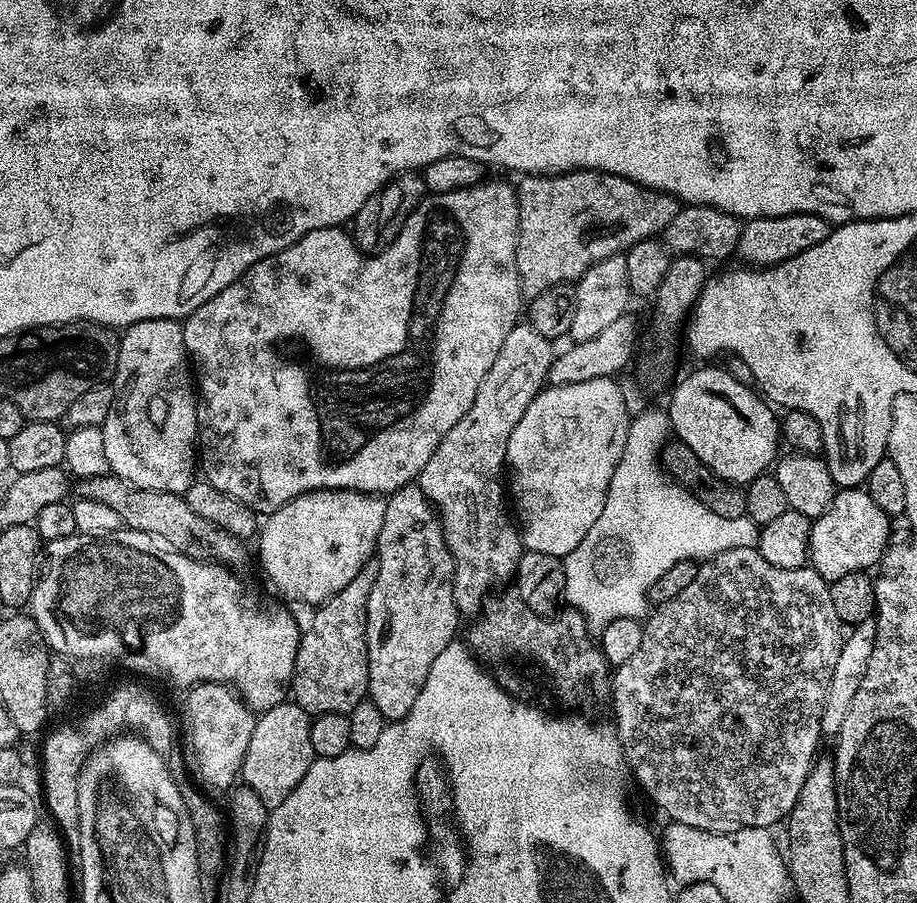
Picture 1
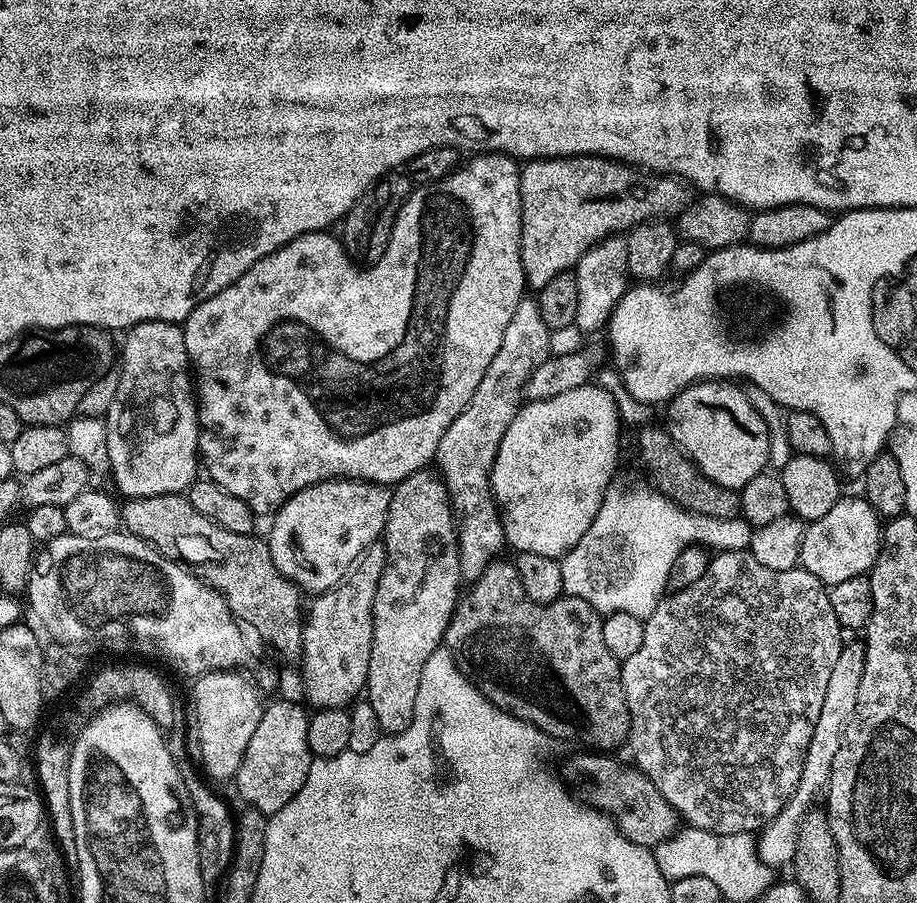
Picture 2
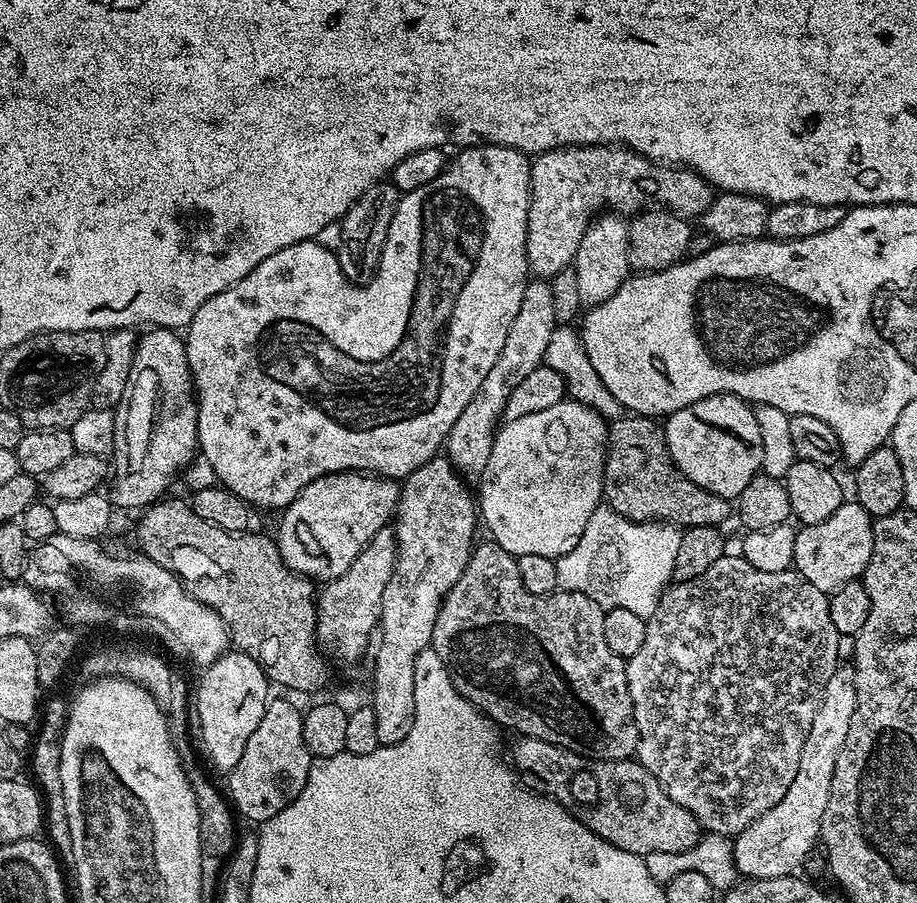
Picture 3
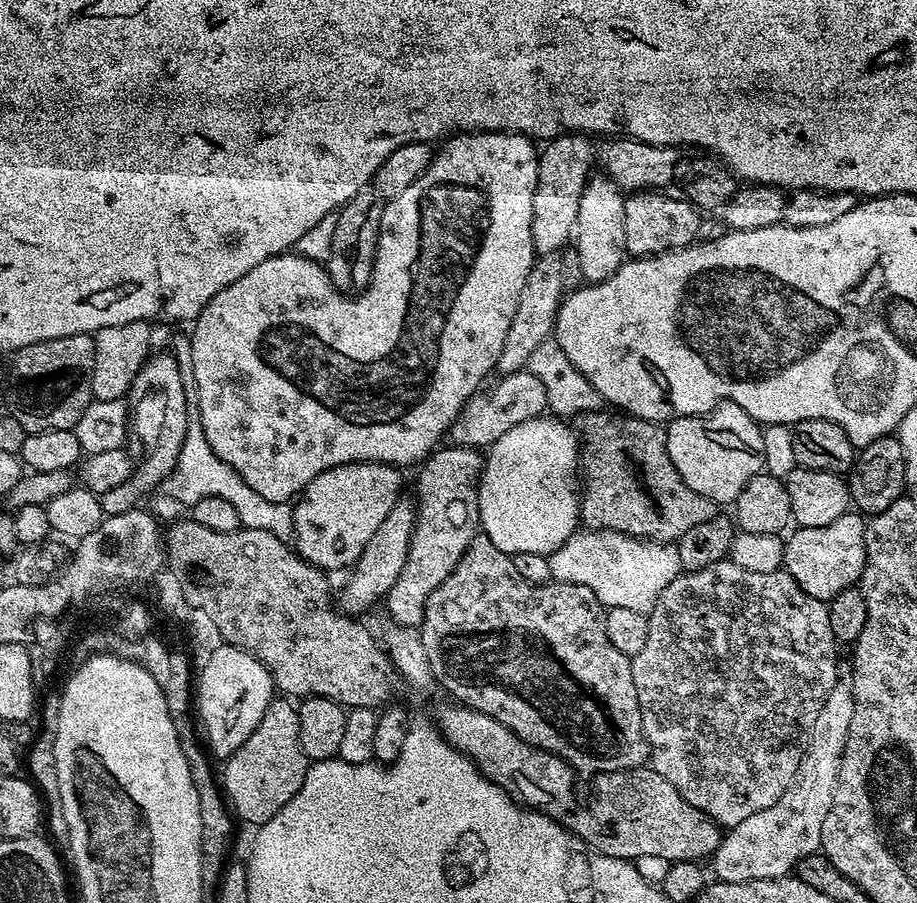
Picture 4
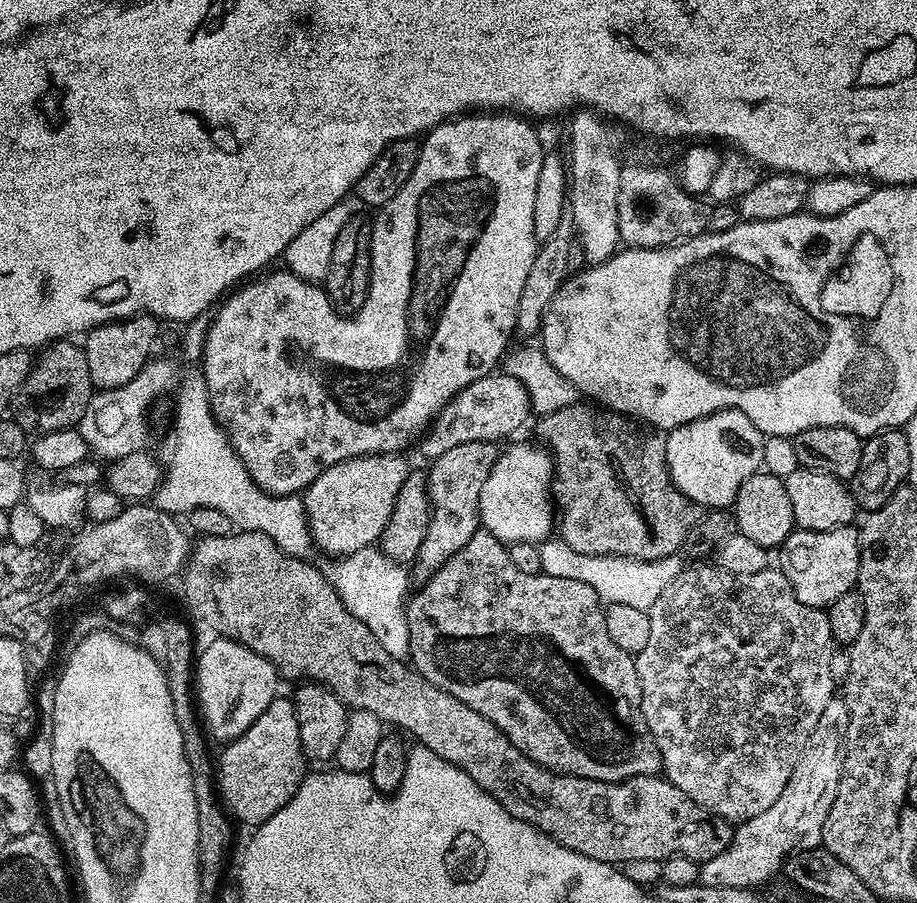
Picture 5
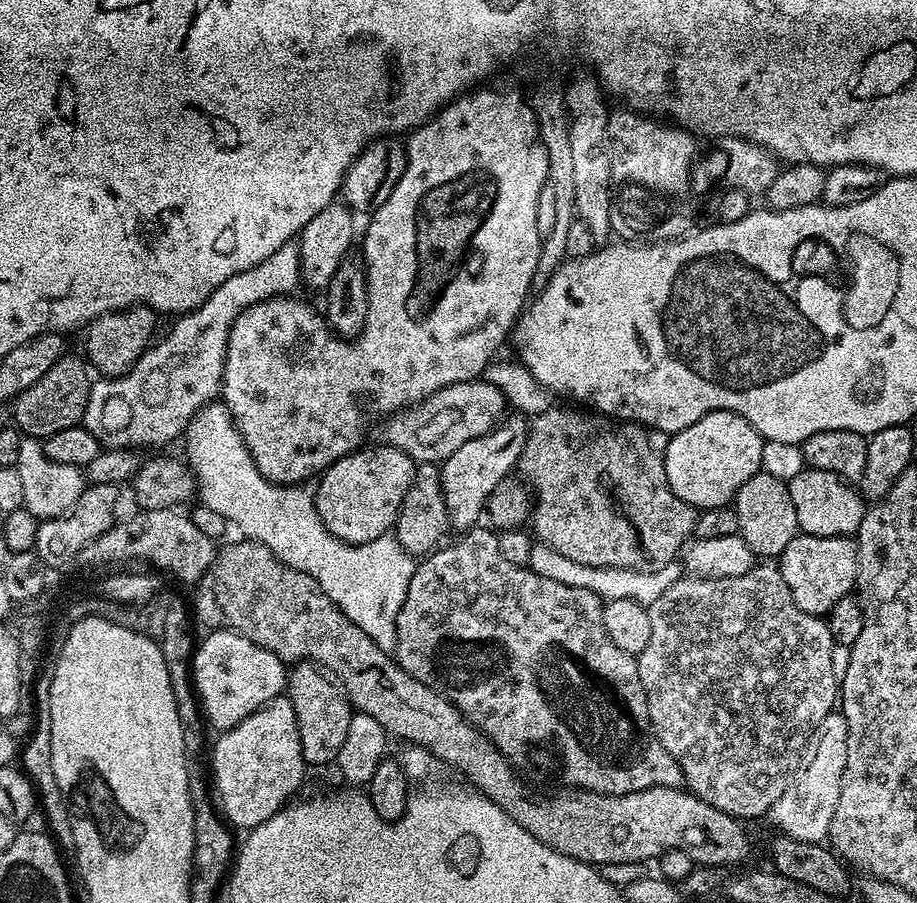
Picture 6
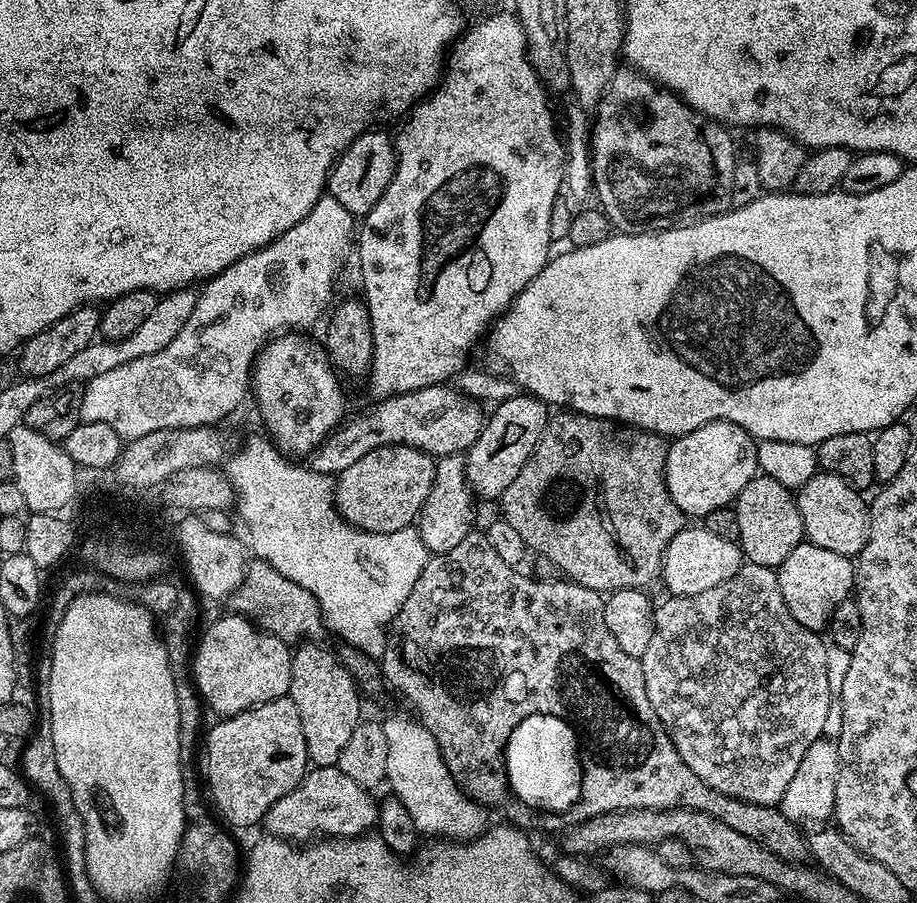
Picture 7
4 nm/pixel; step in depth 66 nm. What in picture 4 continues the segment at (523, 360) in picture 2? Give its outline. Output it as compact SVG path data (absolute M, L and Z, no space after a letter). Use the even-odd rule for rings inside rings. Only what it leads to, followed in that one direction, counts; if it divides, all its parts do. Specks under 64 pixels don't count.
M552 254L541 255L533 263L530 274L526 274L526 283L518 297L518 310L514 310L514 322L510 322L510 331L506 333L506 342L502 342L502 354L496 363L496 368L501 373L521 371L527 365L530 354L553 335L560 301L566 295L562 286L562 263L556 259Z

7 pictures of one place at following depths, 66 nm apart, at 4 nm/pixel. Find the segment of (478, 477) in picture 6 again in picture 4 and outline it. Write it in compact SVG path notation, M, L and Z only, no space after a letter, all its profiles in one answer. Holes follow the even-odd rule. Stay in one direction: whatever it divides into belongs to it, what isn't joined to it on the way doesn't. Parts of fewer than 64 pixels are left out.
M471 446L437 447L436 451L419 465L416 476L416 525L406 554L406 566L386 597L388 612L400 626L418 626L424 621L426 602L430 594L458 566L470 542L481 531L477 477L484 467L485 457Z

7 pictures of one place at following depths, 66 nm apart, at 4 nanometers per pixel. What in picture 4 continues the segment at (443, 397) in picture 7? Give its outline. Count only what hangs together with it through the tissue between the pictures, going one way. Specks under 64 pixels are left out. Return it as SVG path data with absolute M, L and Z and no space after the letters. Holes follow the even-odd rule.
M521 370L501 375L499 378L501 380L489 392L477 392L458 414L450 429L450 440L452 436L453 445L484 450L498 442L498 438L514 426L521 425L527 419L545 415L548 407L546 386L534 373Z

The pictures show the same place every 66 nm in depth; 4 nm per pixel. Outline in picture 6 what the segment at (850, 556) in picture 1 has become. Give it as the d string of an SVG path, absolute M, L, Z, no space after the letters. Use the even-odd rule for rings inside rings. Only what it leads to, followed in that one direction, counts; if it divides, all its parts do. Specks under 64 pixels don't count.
M797 534L778 557L778 567L798 610L824 618L838 598L856 587L856 541L847 536Z

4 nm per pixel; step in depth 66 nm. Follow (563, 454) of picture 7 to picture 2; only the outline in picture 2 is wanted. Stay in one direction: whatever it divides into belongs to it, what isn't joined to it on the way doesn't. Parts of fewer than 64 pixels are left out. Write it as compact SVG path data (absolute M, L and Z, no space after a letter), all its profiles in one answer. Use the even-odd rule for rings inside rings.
M644 426L639 429L640 460L652 475L651 483L661 495L669 497L686 512L696 512L710 518L734 518L740 516L740 493L735 488L718 486L700 473L699 468L680 451L672 436L663 427Z

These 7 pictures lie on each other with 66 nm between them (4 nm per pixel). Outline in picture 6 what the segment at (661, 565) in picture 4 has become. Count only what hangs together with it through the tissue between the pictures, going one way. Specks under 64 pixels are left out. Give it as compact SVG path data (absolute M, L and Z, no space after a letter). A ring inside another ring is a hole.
M539 542L533 543L528 567L531 568L534 574L538 574L542 578L550 578L554 582L562 582L566 586L578 586L590 590L605 602L618 598L630 598L634 602L645 606L654 603L675 580L681 579L682 576L681 565L676 562L662 566L653 572L632 572L628 568L582 566L580 562L570 562L570 558L558 554L552 548L547 548Z

